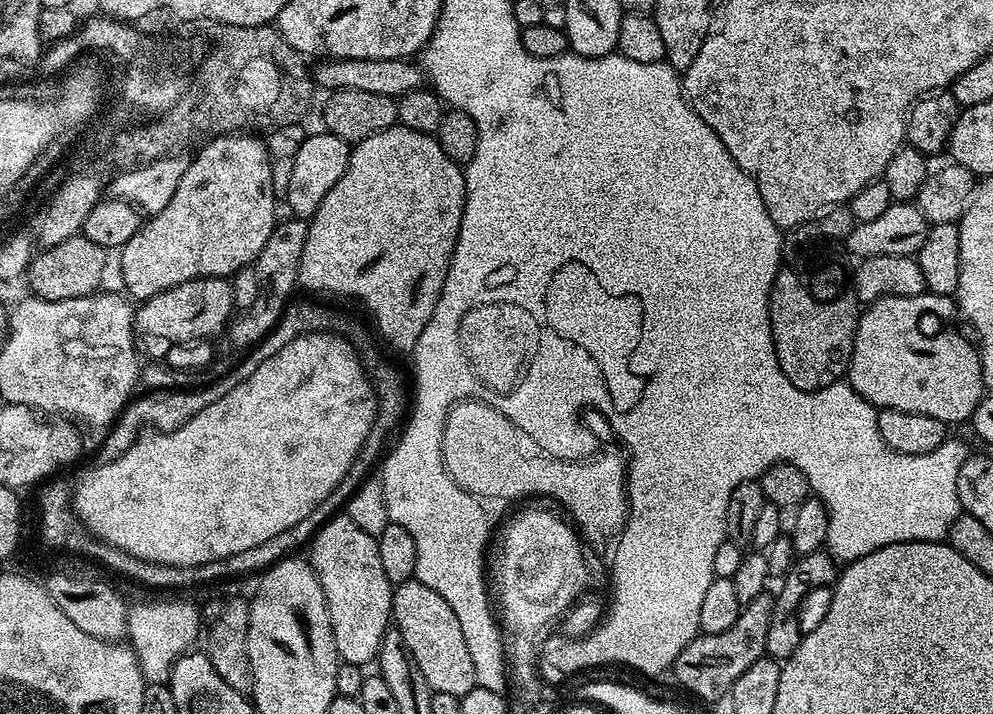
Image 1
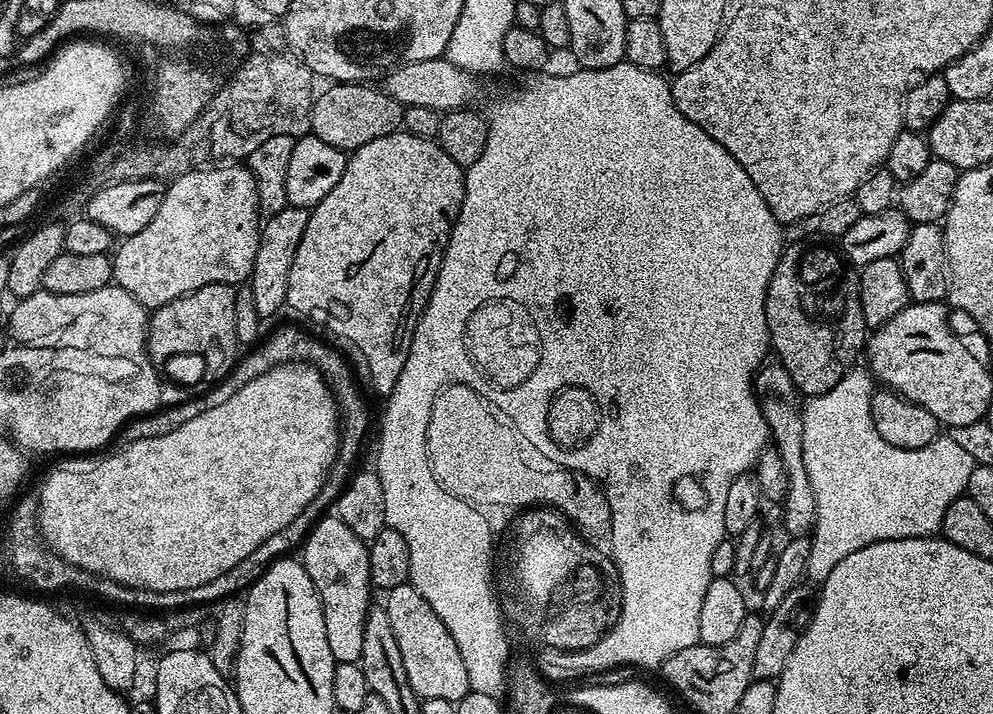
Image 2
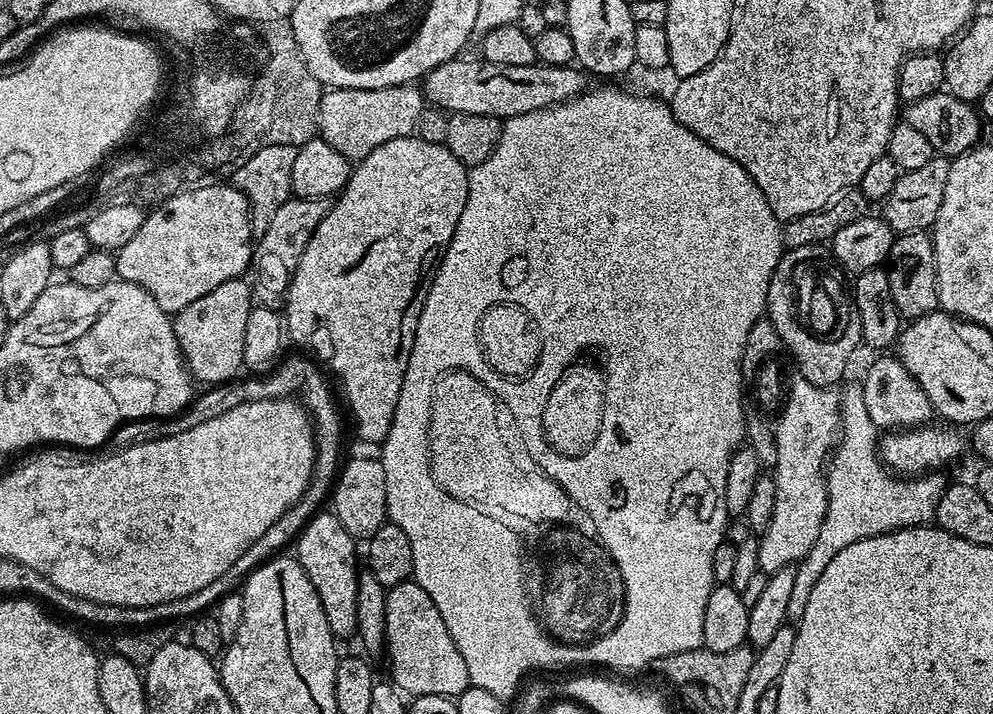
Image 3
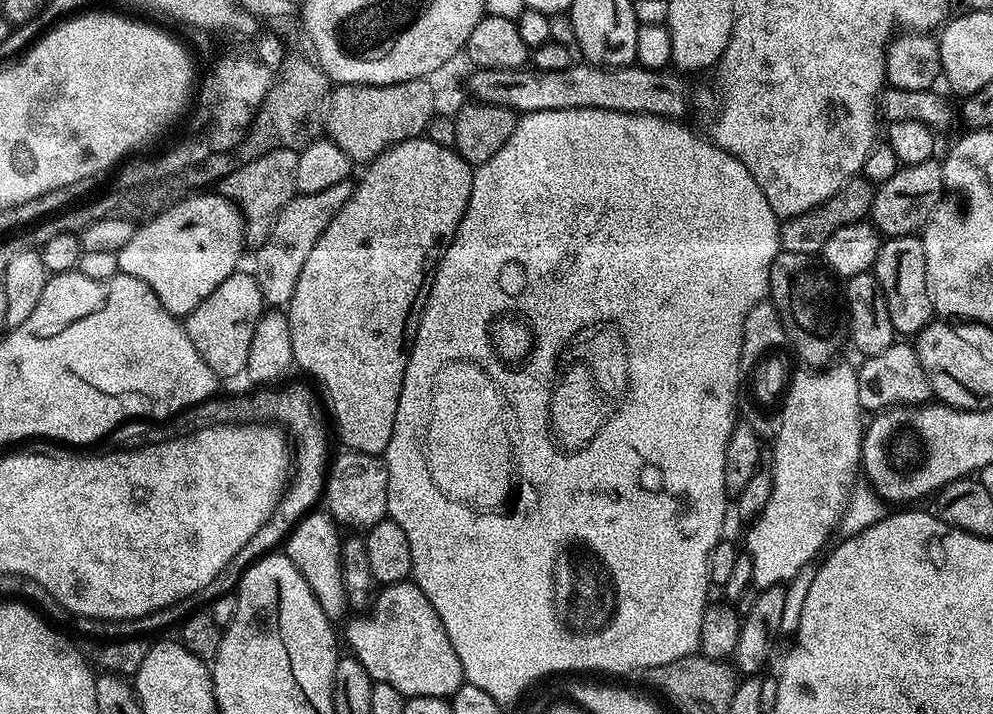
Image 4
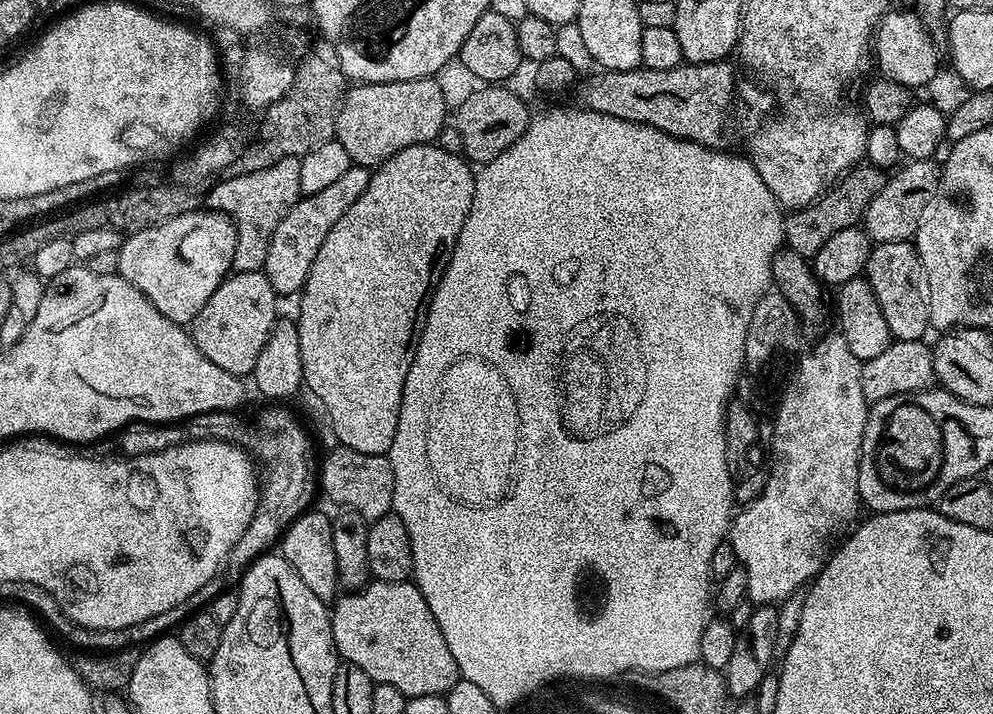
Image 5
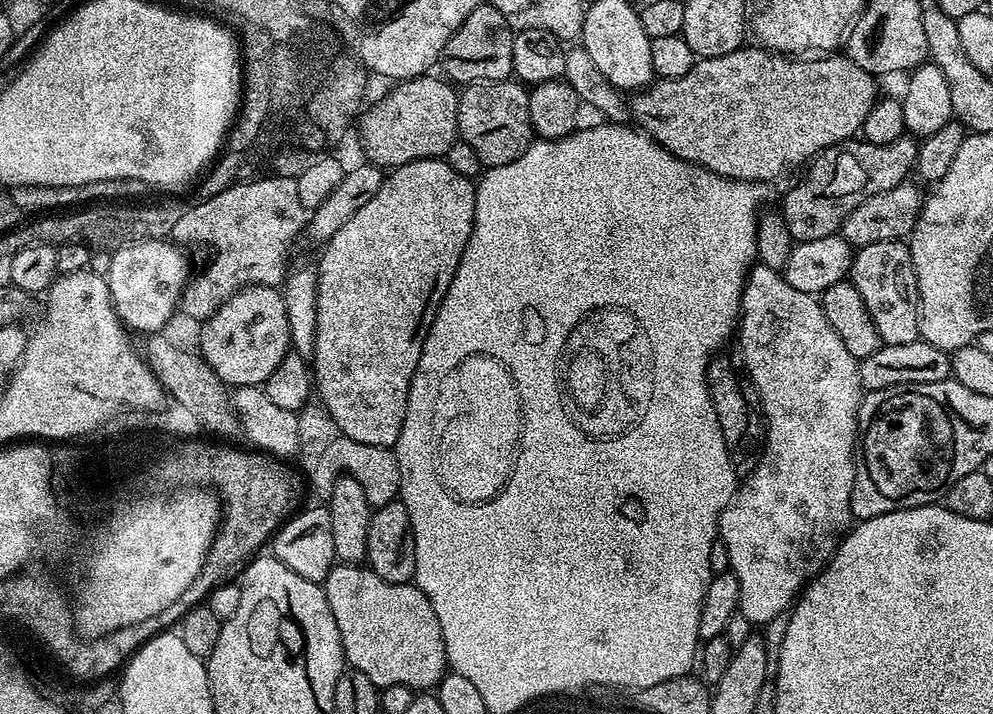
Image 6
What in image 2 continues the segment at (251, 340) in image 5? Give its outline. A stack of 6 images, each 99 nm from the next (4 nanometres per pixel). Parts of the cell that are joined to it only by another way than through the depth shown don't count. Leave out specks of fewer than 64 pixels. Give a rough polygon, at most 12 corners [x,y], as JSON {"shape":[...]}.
{"shape":[[233,285],[155,309],[148,355],[199,352],[229,373],[238,348]]}

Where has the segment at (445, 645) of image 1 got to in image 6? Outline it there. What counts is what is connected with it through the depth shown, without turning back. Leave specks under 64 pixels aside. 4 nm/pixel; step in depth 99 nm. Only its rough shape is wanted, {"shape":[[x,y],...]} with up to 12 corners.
{"shape":[[337,563],[322,587],[348,668],[432,690],[450,668],[415,583]]}

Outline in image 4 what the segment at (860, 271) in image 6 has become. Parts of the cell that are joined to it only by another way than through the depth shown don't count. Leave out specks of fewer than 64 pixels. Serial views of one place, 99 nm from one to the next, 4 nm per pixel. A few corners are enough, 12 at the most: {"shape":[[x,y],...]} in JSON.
{"shape":[[919,235],[885,239],[874,275],[896,333],[933,323]]}

